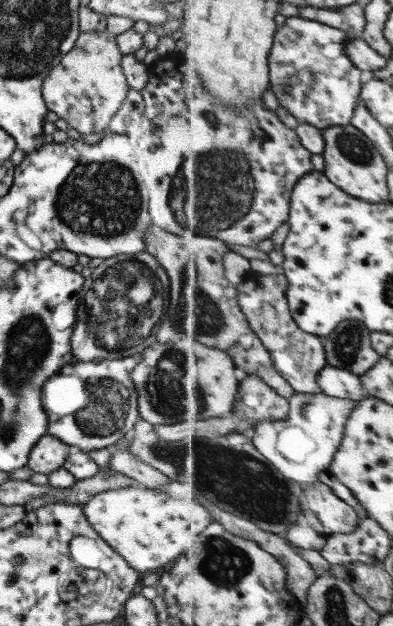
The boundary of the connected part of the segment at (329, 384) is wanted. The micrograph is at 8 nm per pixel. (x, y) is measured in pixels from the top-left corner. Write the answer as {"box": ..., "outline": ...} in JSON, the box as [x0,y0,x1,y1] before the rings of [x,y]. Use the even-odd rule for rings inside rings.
{"box":[317,364,368,401],"outline":[[[328,364],[325,369],[321,370],[317,381],[321,386],[322,393],[328,396],[361,401],[368,396],[368,392],[360,377],[353,372]]]}

